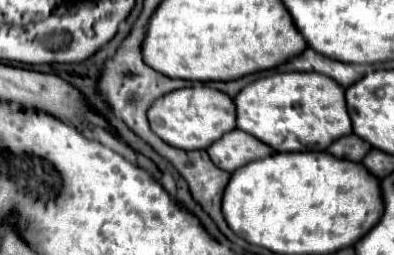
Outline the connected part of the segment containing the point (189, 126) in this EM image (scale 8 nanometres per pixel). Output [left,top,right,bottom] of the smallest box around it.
[146,86,234,150]

